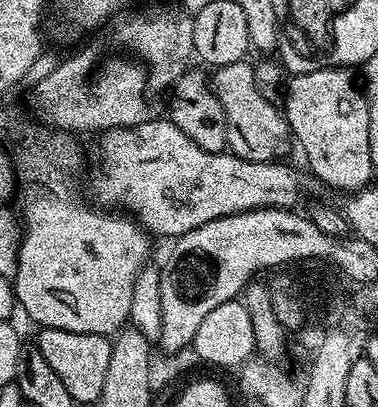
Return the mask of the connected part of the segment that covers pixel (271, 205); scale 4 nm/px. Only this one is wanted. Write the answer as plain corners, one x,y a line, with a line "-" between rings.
155,119
127,129
108,129
97,141
98,166
90,181
94,197
99,201
97,204
102,207
116,205
120,208
117,210
130,214
150,235
156,233
160,237
177,239
212,219
253,209
294,209
302,201
302,173
285,165
285,160
249,161
229,151
204,151
204,147
188,139
188,135
168,119

